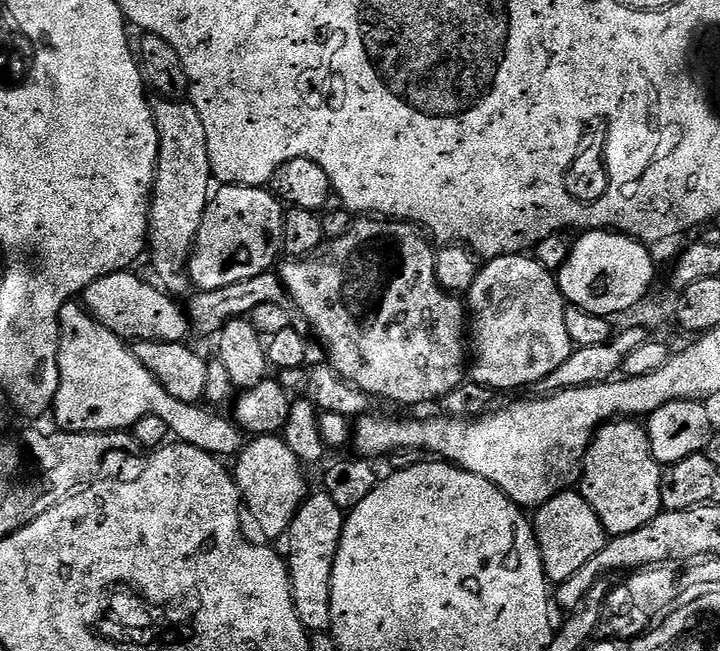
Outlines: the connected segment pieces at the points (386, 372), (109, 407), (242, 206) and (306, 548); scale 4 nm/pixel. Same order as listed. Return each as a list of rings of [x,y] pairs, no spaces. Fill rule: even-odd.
[[[356,218],[341,236],[325,239],[324,243],[308,256],[288,258],[288,261],[285,259],[279,265],[278,275],[285,289],[290,293],[291,299],[292,296],[296,299],[296,304],[308,319],[309,326],[320,335],[320,340],[328,351],[327,363],[344,380],[348,380],[356,388],[361,388],[370,398],[381,396],[382,399],[390,400],[394,404],[428,404],[431,400],[443,401],[445,396],[466,383],[466,373],[470,368],[470,340],[466,333],[470,328],[470,320],[466,315],[465,301],[459,295],[447,292],[438,282],[437,249],[432,248],[431,242],[433,243],[426,235],[425,229],[406,220]]]
[[[69,302],[60,311],[60,345],[58,346],[58,394],[54,405],[55,427],[66,432],[122,432],[131,430],[143,416],[157,416],[166,422],[169,433],[179,443],[189,444],[198,450],[206,450],[211,456],[232,458],[246,443],[245,433],[233,419],[219,416],[219,411],[200,404],[187,404],[170,394],[138,362],[135,351],[118,334],[106,330],[102,322],[94,319],[91,312],[80,302]]]
[[[230,184],[219,190],[220,193],[217,191],[209,199],[188,263],[193,285],[201,292],[222,290],[222,286],[258,278],[258,274],[269,271],[281,259],[280,252],[284,248],[286,208],[267,187],[246,188],[243,184]]]
[[[322,490],[311,493],[301,504],[288,531],[290,554],[289,572],[292,575],[292,593],[299,621],[309,633],[327,631],[331,627],[330,590],[334,558],[337,556],[344,529],[345,511]]]

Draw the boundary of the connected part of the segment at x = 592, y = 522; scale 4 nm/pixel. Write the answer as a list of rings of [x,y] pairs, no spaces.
[[[576,490],[560,492],[535,509],[534,531],[544,574],[553,585],[570,578],[570,574],[578,574],[578,570],[582,570],[582,566],[586,566],[606,543],[606,533],[602,522],[598,522],[598,514],[594,514],[590,502]]]

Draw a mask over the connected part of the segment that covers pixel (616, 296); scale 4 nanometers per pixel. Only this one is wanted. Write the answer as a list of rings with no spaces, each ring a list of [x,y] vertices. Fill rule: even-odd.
[[[584,230],[575,237],[570,258],[560,268],[558,283],[560,292],[568,304],[578,306],[595,316],[616,318],[619,312],[631,313],[632,308],[644,296],[653,291],[652,279],[656,276],[656,264],[652,261],[653,249],[635,236],[626,236],[615,230]]]

